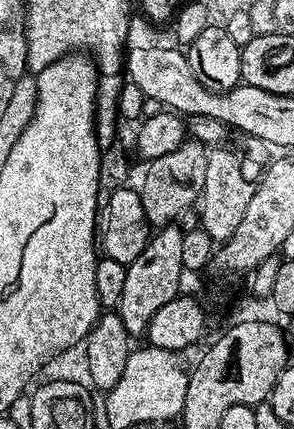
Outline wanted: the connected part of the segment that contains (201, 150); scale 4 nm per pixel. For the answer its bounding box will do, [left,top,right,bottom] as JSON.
[138,140,208,228]

